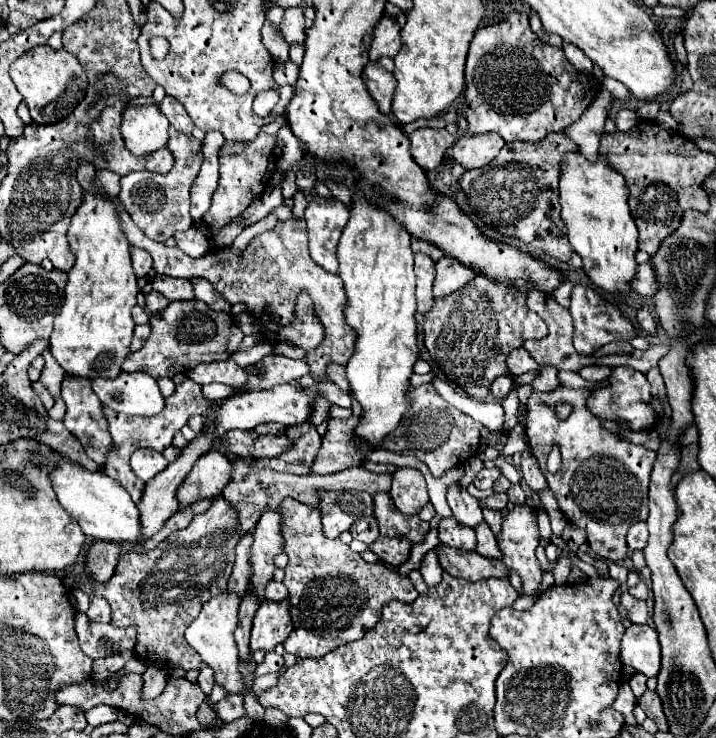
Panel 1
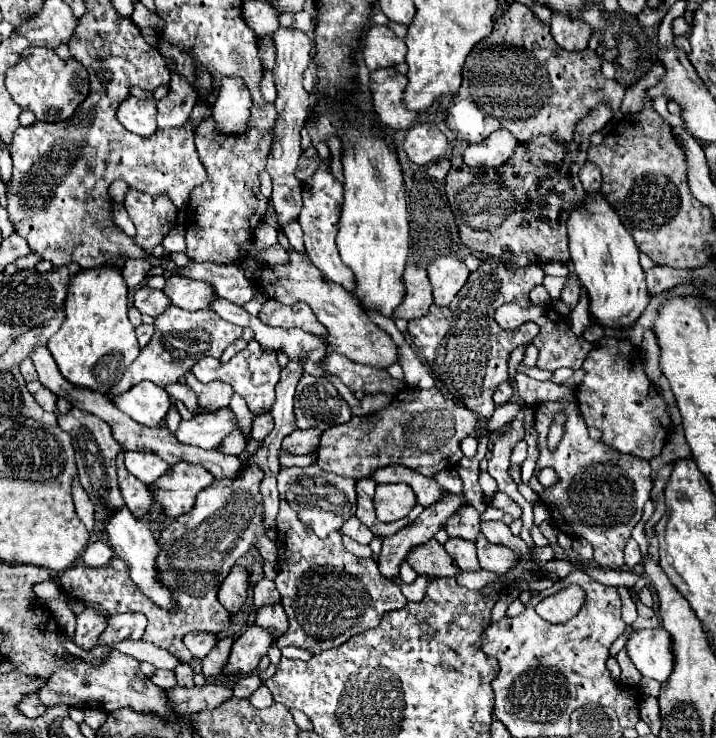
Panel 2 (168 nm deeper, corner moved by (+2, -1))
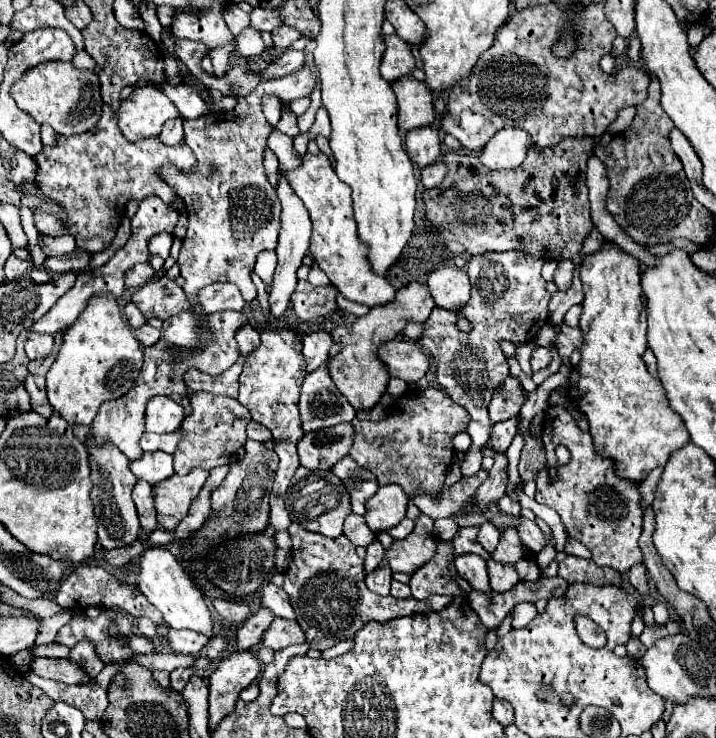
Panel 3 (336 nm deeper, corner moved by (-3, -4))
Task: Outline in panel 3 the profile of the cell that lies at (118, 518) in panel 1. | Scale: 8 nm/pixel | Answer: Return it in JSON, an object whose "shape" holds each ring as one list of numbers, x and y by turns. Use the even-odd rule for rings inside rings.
{"shape":[[154,547,140,557,138,585,140,591,146,595,146,599,162,613,170,629,190,629,206,635,208,639,214,635,214,621,204,601,204,595,196,589,192,579,184,573,184,567,176,561,176,557,168,549]]}

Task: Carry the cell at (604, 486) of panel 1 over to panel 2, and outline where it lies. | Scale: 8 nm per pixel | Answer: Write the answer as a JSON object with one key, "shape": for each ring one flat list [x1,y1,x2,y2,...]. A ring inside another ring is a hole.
{"shape":[[577,400,573,402,545,402,535,408,535,430,539,434,539,460,529,486,539,494,541,502,547,504,551,510,553,524,559,532,567,536,579,536,591,542,595,550,595,562,601,568,621,568,623,562,623,548,631,536,633,526,641,520,643,504,649,500,651,492,651,466,647,460,625,456,589,438,587,424,581,416],[557,410,569,412,569,420,565,424,563,440,559,442,555,452,547,450,547,432],[551,466,557,472,557,482,549,488,541,486,539,472]]}

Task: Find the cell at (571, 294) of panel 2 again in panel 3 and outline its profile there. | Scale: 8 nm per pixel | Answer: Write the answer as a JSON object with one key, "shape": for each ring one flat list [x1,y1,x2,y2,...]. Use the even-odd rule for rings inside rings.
{"shape":[[560,259,554,273,554,283,558,285,560,291,566,291,572,285,572,275,574,275,574,263,570,259]]}

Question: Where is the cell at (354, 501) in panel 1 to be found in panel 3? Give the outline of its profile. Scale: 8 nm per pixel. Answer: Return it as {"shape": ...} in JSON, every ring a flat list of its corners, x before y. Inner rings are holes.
{"shape":[[298,467,288,487,288,511,292,521,296,521,302,529,322,533,324,537,340,537,342,523,352,513,350,495,344,483,332,475,332,471,312,471,306,467]]}

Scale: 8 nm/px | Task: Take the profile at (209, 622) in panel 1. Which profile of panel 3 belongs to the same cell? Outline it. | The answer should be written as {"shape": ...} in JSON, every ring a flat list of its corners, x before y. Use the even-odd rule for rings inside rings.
{"shape":[[170,629,166,633,166,637,168,637,172,651,180,653,180,655,196,655,208,643,208,639,204,635,194,633,194,631,174,631,174,629]]}

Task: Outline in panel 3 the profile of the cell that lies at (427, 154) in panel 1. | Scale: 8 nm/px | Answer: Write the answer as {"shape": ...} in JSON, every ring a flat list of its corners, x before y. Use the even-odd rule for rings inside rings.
{"shape":[[432,127,412,129,406,135,406,151,418,167,428,167,440,157,440,137]]}

